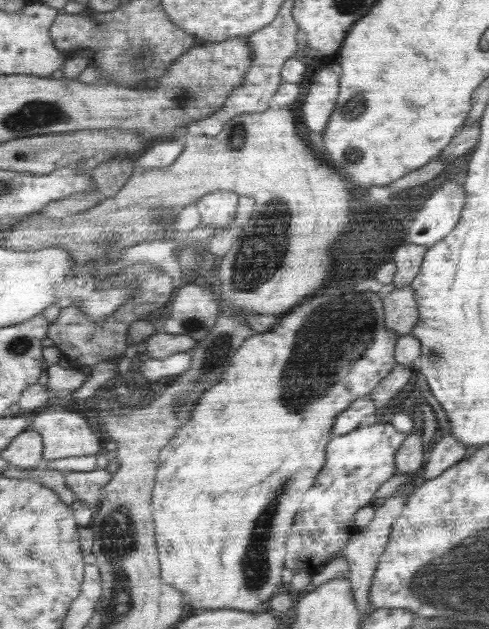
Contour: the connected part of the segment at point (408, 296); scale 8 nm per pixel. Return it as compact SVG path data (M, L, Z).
M412 285L394 289L385 298L386 326L401 335L412 333L419 321L418 303Z

